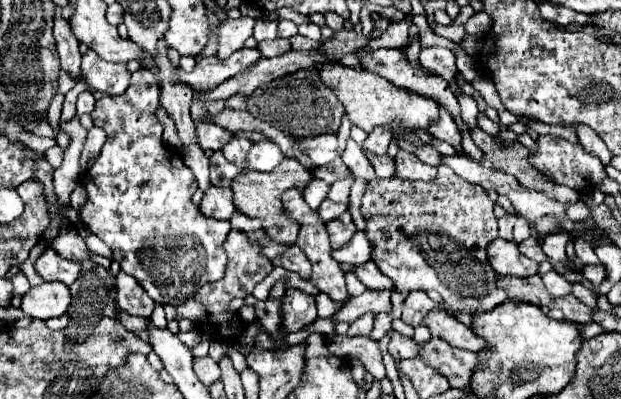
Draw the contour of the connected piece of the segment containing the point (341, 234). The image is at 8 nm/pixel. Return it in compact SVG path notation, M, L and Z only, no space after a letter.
M349 211L327 223L327 233L329 233L329 239L331 239L333 249L343 247L355 235L355 231L357 229L355 229L355 223L353 223Z

